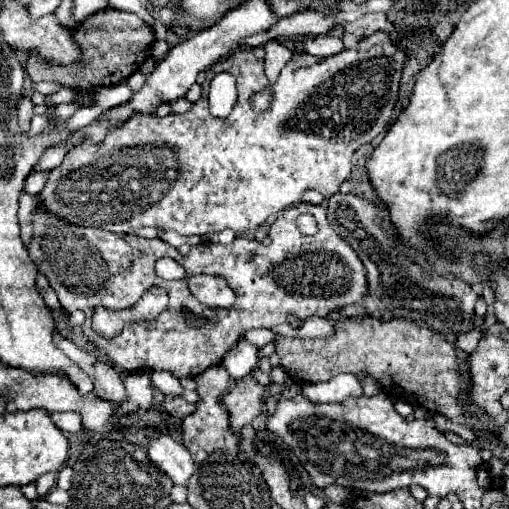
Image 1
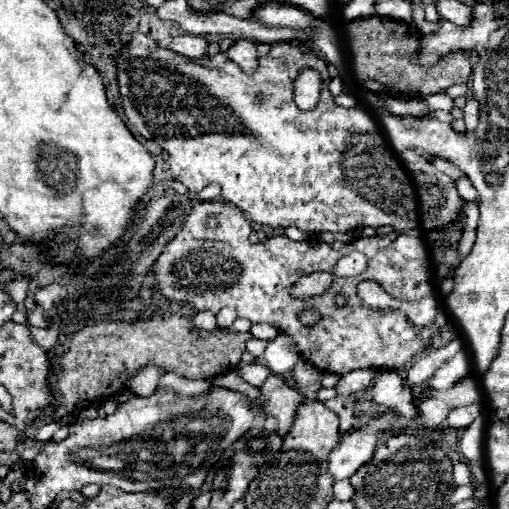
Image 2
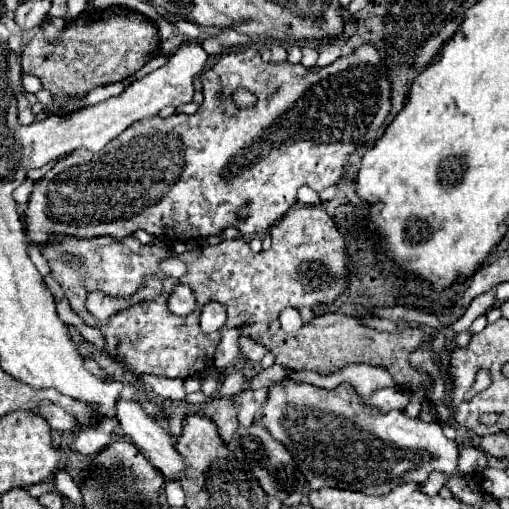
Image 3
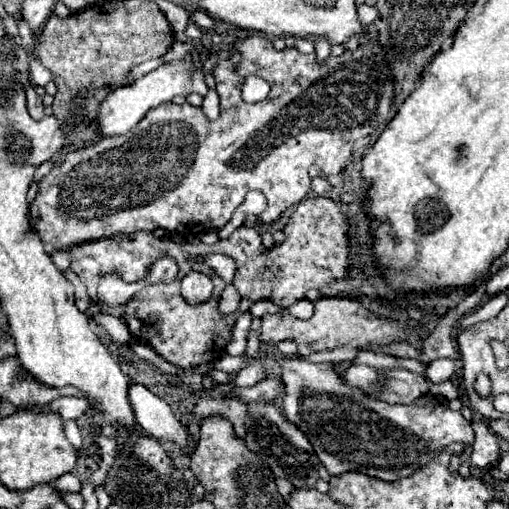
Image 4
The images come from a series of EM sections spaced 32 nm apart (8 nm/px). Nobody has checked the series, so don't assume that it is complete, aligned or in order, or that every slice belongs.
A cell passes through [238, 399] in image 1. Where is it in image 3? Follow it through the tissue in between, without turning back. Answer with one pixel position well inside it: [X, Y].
[221, 411]

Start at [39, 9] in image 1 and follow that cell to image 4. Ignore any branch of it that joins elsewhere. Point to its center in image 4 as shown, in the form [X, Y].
[36, 12]

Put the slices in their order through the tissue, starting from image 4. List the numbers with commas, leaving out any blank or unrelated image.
4, 3, 2, 1

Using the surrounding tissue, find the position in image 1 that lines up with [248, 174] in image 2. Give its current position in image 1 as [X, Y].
[273, 178]

